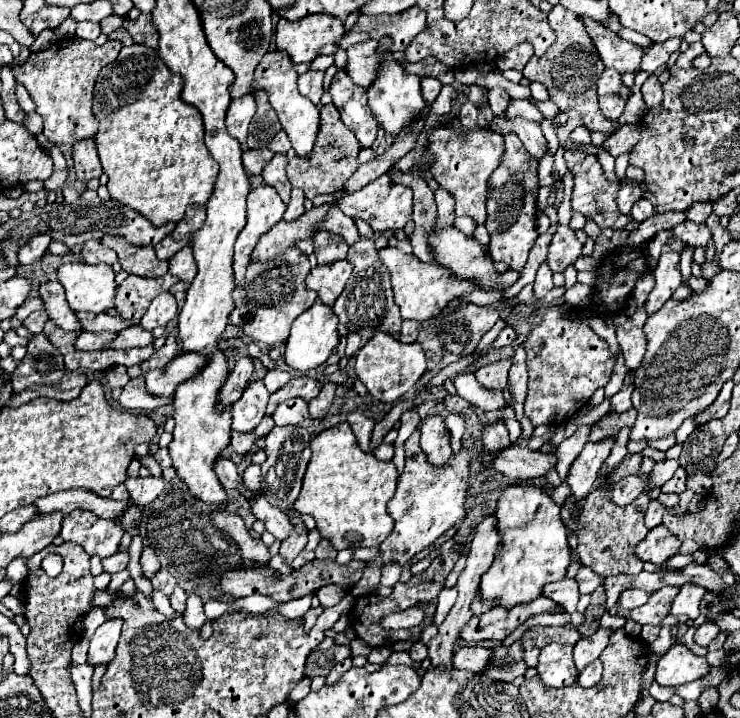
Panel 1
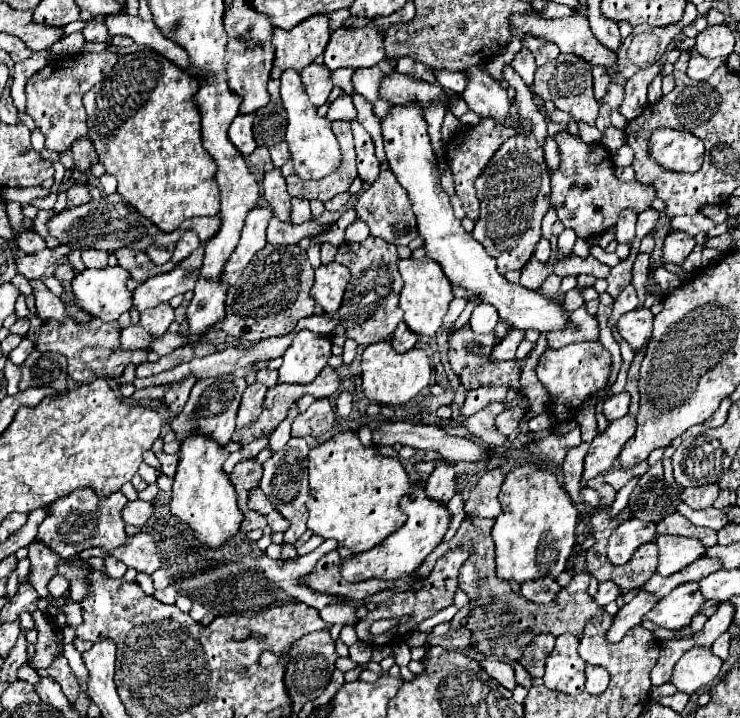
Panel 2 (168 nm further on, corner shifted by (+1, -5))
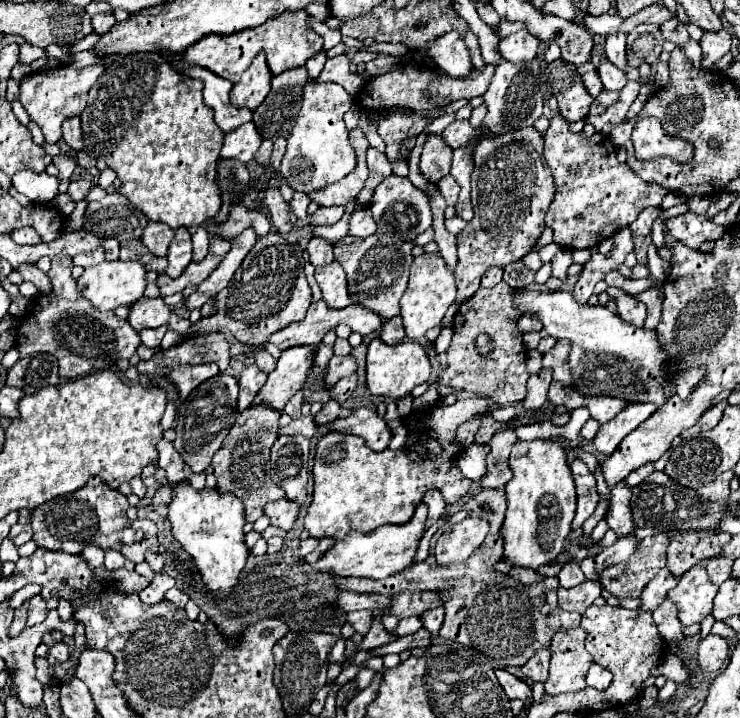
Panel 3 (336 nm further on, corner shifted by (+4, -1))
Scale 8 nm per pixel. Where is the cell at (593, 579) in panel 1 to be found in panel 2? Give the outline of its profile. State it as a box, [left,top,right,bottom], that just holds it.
[567,573,591,593]

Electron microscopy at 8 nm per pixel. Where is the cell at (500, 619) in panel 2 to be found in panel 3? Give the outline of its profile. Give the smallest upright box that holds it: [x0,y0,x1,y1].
[336,489,580,667]

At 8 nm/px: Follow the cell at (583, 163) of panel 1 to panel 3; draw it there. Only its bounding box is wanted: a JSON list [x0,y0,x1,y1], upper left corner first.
[544,115,662,249]

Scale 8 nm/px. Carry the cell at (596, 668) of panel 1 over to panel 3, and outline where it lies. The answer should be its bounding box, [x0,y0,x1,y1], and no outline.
[586,663,612,691]

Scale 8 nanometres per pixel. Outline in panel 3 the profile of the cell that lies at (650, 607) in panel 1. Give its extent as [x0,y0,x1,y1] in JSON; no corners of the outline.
[668,567,718,625]

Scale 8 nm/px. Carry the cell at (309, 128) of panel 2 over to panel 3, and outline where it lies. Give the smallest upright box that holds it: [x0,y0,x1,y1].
[280,83,356,191]

